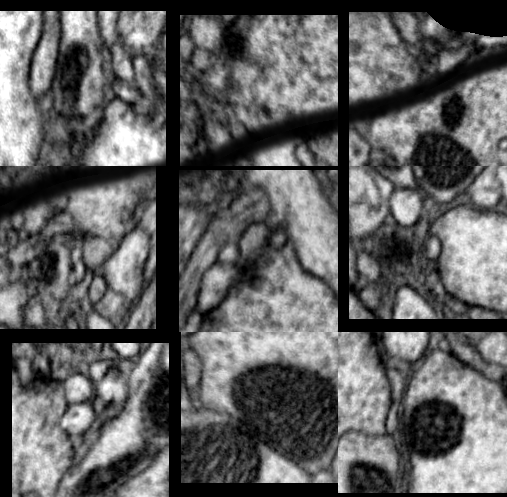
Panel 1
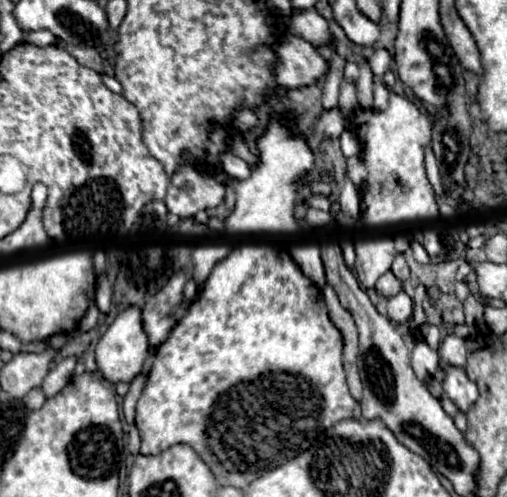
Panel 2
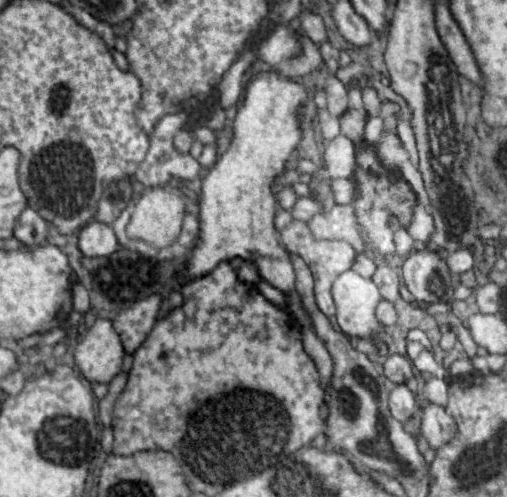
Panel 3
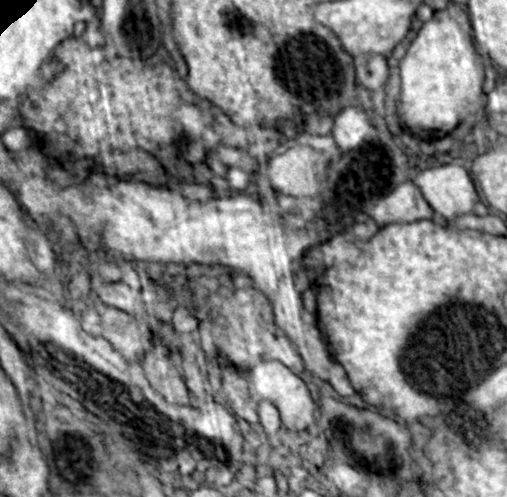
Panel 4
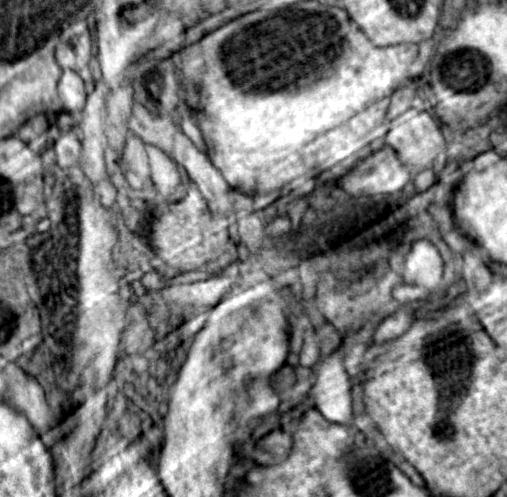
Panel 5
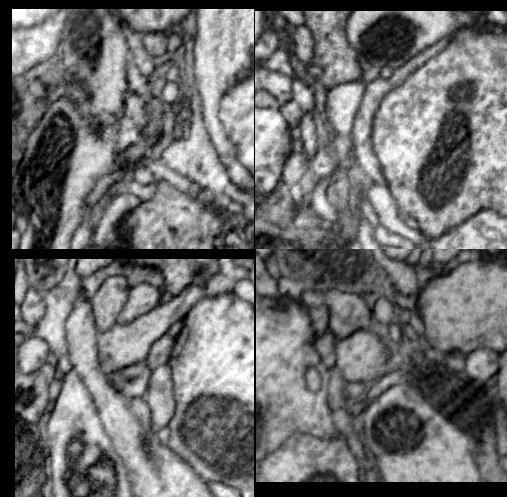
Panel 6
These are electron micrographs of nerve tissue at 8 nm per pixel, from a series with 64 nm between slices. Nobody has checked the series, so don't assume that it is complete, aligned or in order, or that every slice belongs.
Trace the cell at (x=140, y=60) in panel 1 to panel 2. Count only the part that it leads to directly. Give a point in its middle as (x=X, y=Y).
(x=365, y=86)

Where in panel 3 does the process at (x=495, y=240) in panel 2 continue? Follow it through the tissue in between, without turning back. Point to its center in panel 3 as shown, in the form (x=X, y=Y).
(x=488, y=298)

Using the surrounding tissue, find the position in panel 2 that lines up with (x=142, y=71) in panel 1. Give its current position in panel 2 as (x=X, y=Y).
(x=367, y=60)

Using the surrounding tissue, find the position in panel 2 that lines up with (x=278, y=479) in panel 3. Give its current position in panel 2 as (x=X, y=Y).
(x=318, y=463)

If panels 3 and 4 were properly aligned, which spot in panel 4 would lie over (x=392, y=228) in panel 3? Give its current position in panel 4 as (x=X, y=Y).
(x=193, y=382)

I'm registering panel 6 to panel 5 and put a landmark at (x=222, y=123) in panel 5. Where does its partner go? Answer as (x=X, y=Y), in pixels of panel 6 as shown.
(x=189, y=356)

